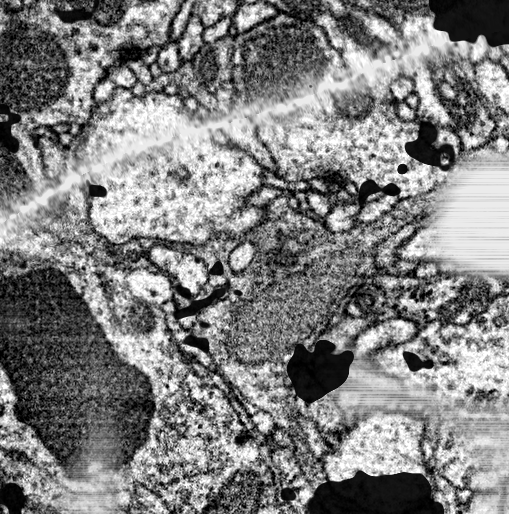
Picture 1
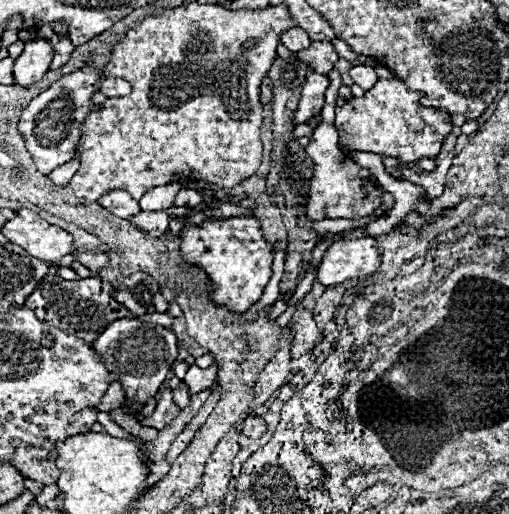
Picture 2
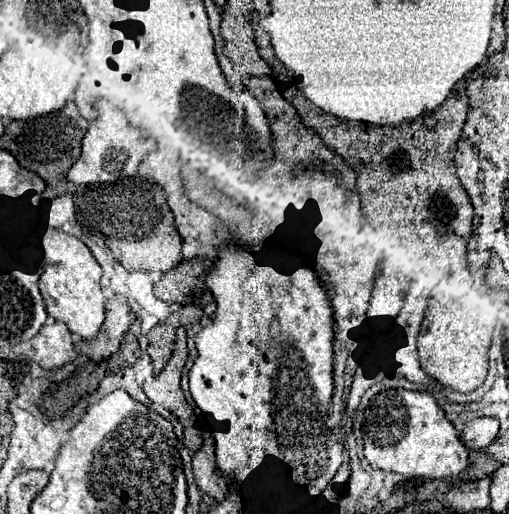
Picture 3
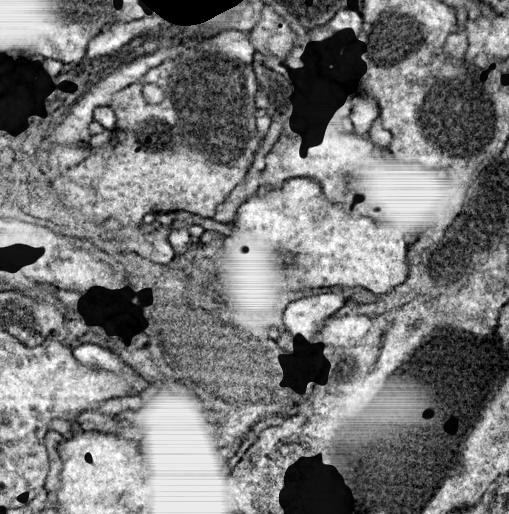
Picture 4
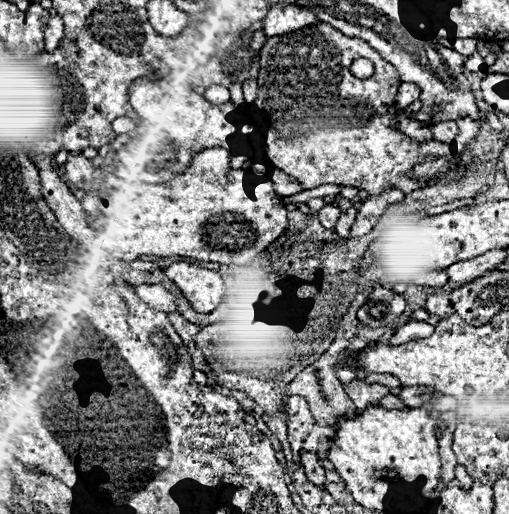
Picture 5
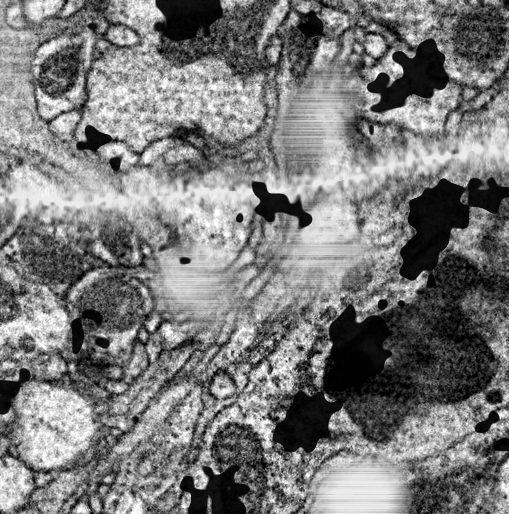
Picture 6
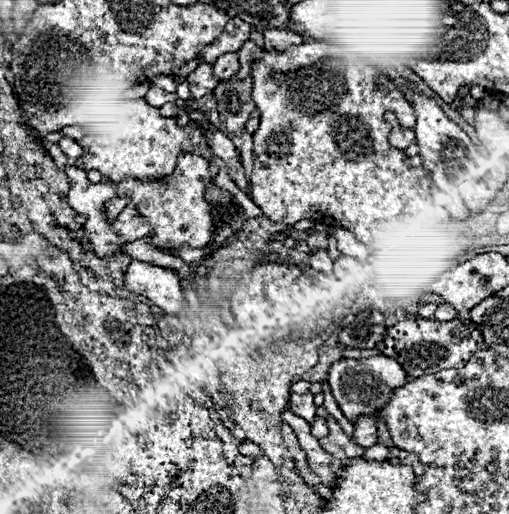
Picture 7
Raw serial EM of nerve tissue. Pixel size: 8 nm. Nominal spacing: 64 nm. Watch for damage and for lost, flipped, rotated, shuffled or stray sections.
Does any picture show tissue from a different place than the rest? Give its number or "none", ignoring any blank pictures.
3

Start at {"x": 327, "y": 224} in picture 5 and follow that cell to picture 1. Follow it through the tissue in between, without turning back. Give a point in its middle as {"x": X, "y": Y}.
{"x": 320, "y": 203}

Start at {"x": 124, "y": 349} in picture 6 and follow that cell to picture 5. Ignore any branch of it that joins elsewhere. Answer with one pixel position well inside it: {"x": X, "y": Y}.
{"x": 413, "y": 331}

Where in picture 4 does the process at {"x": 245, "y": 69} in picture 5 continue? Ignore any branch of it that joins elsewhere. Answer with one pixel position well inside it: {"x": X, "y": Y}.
{"x": 274, "y": 93}

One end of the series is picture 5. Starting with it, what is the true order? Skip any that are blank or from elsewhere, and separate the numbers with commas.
5, 4, 1, 7, 2, 6

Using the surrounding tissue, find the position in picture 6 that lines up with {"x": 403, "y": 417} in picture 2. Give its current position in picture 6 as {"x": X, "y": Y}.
{"x": 371, "y": 388}

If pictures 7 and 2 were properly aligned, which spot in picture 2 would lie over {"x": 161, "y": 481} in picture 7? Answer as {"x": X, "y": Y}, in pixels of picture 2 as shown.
{"x": 330, "y": 470}

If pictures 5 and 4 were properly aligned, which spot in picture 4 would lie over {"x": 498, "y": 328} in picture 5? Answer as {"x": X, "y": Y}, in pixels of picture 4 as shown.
{"x": 8, "y": 349}

